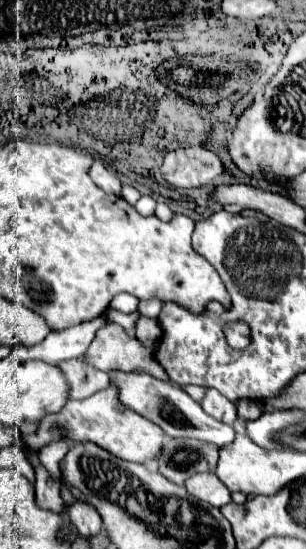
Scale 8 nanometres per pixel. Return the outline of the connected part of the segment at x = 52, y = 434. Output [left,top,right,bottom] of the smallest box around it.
[24,383,164,463]

